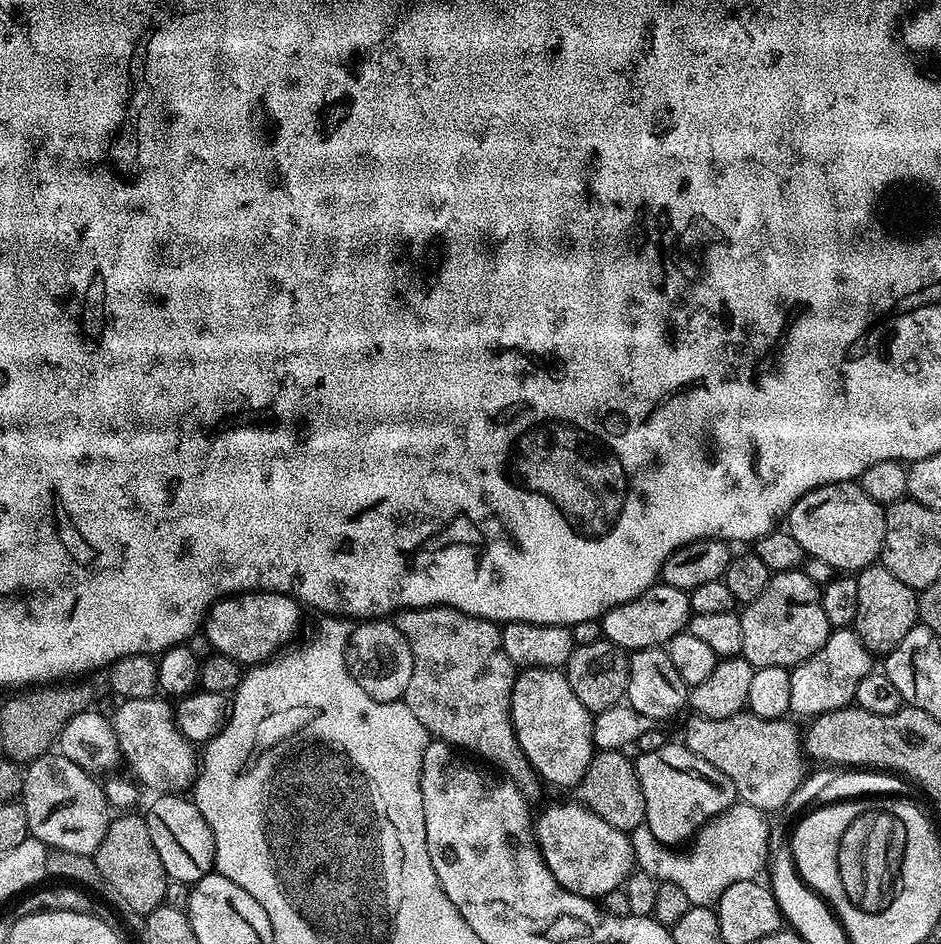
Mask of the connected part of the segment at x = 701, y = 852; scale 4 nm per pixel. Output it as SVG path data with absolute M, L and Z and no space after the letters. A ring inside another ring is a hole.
M738 802L731 806L727 812L718 819L709 821L695 837L692 854L670 854L667 847L652 834L645 825L636 827L630 834L632 841L632 853L635 865L639 871L649 874L658 882L674 882L686 893L686 898L690 900L693 907L713 907L720 900L722 894L738 881L757 879L761 874L765 862L768 862L770 854L770 839L768 840L767 817L756 807Z

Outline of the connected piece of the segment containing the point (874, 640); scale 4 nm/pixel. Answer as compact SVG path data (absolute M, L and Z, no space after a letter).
M879 562L860 569L855 577L858 582L858 614L854 630L858 638L873 654L894 651L898 642L902 642L902 638L906 638L906 634L910 634L910 630L918 623L920 602L917 589L894 578L894 574L890 574L890 570L886 570Z

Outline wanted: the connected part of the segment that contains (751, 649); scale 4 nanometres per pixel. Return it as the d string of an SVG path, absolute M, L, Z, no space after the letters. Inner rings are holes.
M803 570L769 575L766 590L762 590L754 602L743 605L739 617L742 622L742 655L755 669L766 666L795 668L822 650L830 631L826 610L822 610L820 588Z

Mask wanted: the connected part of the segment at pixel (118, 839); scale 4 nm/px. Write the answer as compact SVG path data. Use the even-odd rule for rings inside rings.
M120 814L117 815L120 816L117 820L116 817L109 819L106 838L102 838L98 850L94 853L94 859L98 870L102 870L102 878L106 878L114 894L118 894L120 904L128 907L137 918L143 918L164 903L169 878L166 874L166 866L162 866L162 858L158 858L158 850L154 850L154 842L150 842L147 819L143 815L132 815L136 814Z

